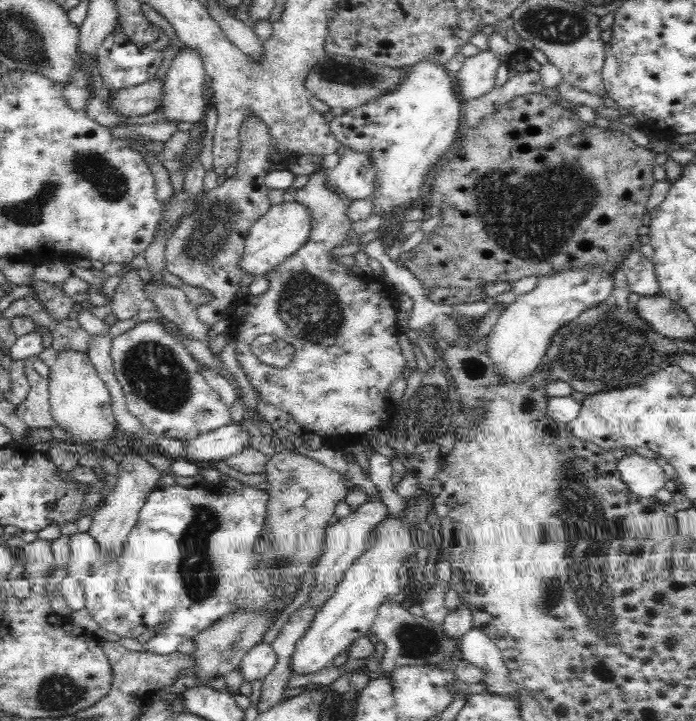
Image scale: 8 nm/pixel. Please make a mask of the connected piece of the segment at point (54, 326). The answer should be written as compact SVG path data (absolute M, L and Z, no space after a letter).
M46 312L40 314L28 314L36 326L48 326L51 328L53 336L52 347L60 352L67 352L67 349L73 349L74 352L86 354L90 353L91 334L76 320L68 319L62 322L55 322Z

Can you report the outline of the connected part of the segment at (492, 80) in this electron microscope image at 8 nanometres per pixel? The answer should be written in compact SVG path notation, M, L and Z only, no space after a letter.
M486 50L466 57L456 73L458 99L478 99L486 92L490 92L496 83L496 69L500 64L498 56Z

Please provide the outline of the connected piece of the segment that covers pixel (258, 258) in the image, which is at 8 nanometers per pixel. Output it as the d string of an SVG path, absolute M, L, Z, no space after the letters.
M282 201L270 208L270 211L260 220L256 221L246 236L246 248L239 257L238 266L246 272L264 274L277 266L281 260L293 255L310 238L312 226L312 210L308 210L301 201Z

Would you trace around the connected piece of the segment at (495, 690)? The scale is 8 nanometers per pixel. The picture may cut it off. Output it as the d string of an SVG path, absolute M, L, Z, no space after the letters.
M474 627L460 640L464 659L484 671L484 683L488 685L489 693L516 698L520 702L517 687L508 677L508 668L496 643L480 628Z

